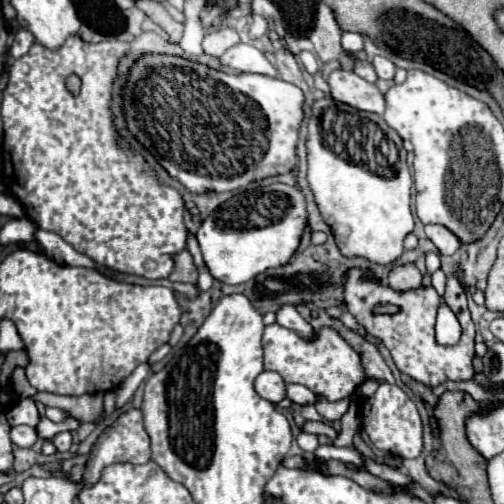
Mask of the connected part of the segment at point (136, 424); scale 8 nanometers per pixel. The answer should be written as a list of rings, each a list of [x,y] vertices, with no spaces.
[[[130,409],[118,415],[118,419],[114,421],[112,427],[108,427],[98,441],[94,443],[92,451],[90,451],[90,459],[86,463],[86,477],[82,485],[94,485],[94,481],[98,481],[100,471],[106,465],[112,463],[146,463],[150,461],[150,439],[146,437],[146,431],[142,429],[142,413],[138,409]]]

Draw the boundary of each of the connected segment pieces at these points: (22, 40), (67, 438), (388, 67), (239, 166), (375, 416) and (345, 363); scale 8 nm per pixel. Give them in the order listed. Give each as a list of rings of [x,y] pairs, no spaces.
[[[20,29],[20,31],[16,33],[16,37],[14,37],[12,47],[10,47],[10,55],[12,55],[14,59],[22,57],[24,53],[28,53],[28,49],[30,49],[30,45],[32,45],[34,41],[36,41],[36,39],[34,39],[34,35],[32,35],[30,31]]]
[[[70,431],[58,433],[58,435],[52,439],[52,443],[56,445],[56,449],[58,449],[60,453],[66,453],[66,451],[70,449],[70,445],[72,445],[72,435],[70,435]]]
[[[374,57],[372,65],[374,65],[374,71],[378,73],[380,79],[392,79],[394,77],[396,67],[394,67],[394,63],[390,59],[386,59],[386,57]]]
[[[162,53],[142,55],[130,69],[122,89],[122,107],[130,135],[150,151],[160,167],[194,195],[222,193],[246,187],[264,177],[284,175],[298,163],[296,143],[304,119],[302,91],[278,77],[258,73],[226,73],[208,65]]]
[[[380,383],[376,393],[360,401],[358,407],[362,417],[362,429],[378,449],[408,459],[414,459],[422,453],[422,421],[418,409],[398,385]]]
[[[278,323],[264,329],[264,369],[280,373],[286,383],[306,385],[316,395],[326,395],[330,401],[340,401],[356,391],[364,383],[366,375],[358,353],[334,331],[322,329],[314,341],[302,341],[294,331],[280,327]]]

